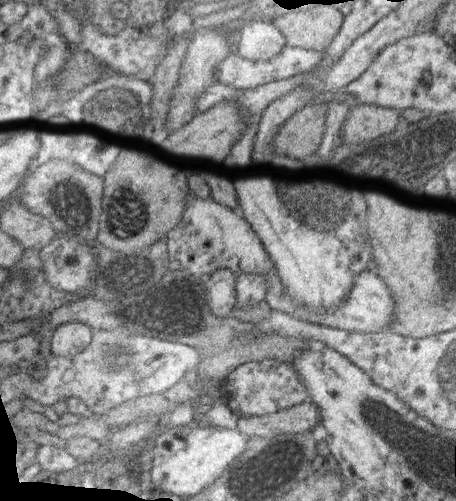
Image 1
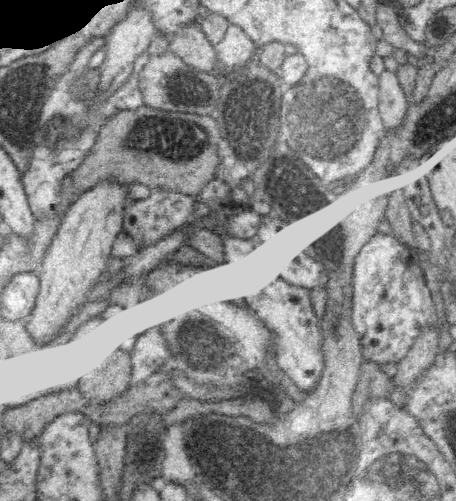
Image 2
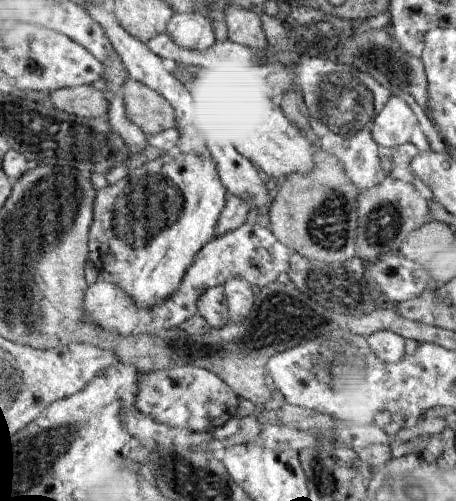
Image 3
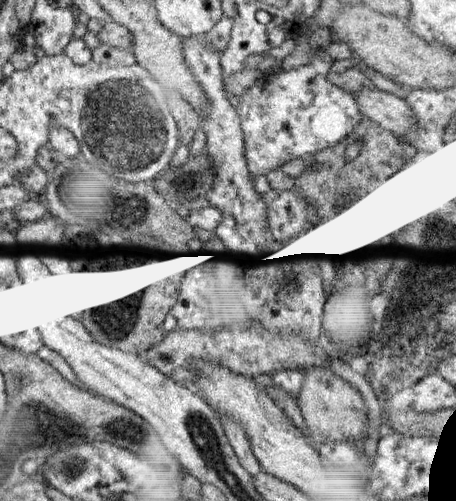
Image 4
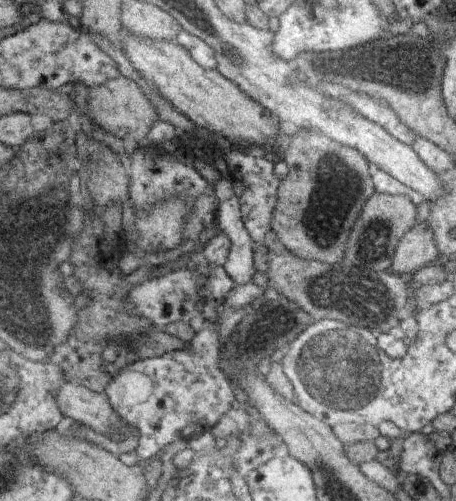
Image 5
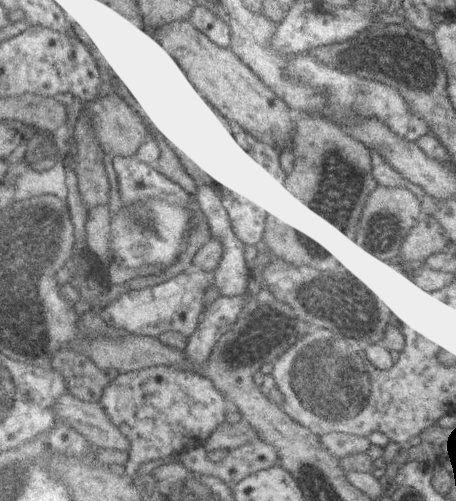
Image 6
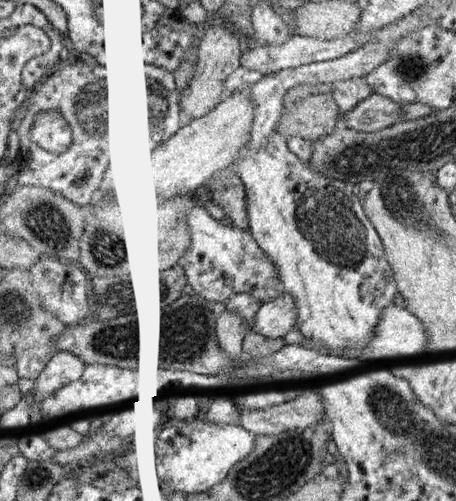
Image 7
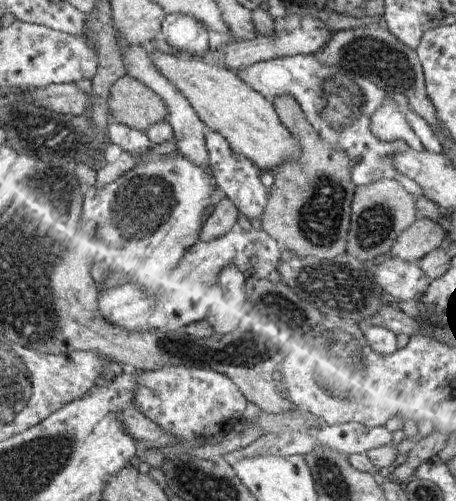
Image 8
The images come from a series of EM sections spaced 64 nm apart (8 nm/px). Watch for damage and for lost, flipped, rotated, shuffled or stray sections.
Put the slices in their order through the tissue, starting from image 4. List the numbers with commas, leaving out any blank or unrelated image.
4, 5, 6, 2, 8, 3, 1, 7

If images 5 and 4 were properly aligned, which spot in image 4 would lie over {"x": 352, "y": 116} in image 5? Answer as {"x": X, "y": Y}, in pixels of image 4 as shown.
{"x": 98, "y": 375}

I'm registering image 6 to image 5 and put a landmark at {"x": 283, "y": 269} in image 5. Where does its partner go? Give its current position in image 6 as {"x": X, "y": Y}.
{"x": 277, "y": 277}

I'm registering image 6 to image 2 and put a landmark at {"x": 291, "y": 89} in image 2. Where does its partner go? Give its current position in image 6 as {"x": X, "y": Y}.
{"x": 359, "y": 349}

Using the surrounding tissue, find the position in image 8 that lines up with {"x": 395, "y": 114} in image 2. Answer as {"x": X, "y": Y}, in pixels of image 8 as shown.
{"x": 345, "y": 439}

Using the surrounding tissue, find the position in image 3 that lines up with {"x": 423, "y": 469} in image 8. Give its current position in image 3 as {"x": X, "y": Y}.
{"x": 416, "y": 465}

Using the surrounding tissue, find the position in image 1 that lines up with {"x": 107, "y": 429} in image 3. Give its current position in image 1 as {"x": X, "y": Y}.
{"x": 349, "y": 420}

